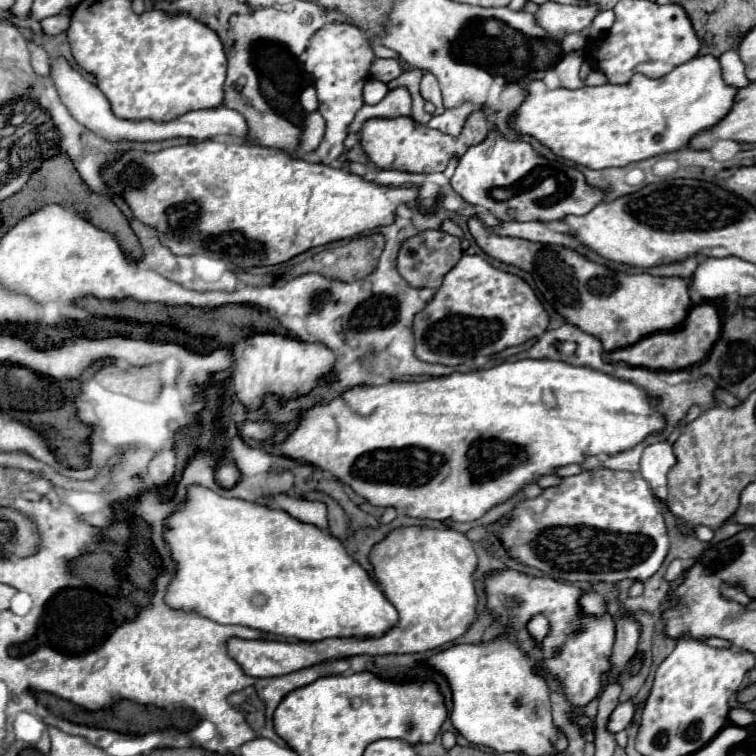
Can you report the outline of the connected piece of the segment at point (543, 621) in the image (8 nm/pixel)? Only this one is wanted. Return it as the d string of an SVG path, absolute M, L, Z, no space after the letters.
M539 614L539 616L533 616L533 618L527 622L525 628L527 628L531 640L535 642L535 646L541 648L541 642L543 642L543 638L545 638L547 632L549 632L549 620L547 620L543 614Z

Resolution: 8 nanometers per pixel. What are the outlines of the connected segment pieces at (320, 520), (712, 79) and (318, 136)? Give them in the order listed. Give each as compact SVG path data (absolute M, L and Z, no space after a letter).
M281 494L281 496L273 498L273 506L285 510L287 514L291 514L293 518L297 518L301 522L315 524L317 528L329 532L327 506L323 502L317 502L317 500L311 502L311 500L305 500L305 498L293 498L293 496Z
M697 56L655 80L635 74L621 86L605 84L577 90L549 90L543 80L519 82L529 92L513 112L509 126L521 136L535 138L555 156L591 170L627 166L685 148L691 136L715 126L727 116L737 94L737 88L723 82L719 60L713 56Z
M315 110L307 116L305 120L305 126L303 126L303 136L301 136L301 146L299 150L293 154L293 156L303 156L311 150L315 150L319 146L319 142L323 140L323 134L325 134L325 120L323 116Z

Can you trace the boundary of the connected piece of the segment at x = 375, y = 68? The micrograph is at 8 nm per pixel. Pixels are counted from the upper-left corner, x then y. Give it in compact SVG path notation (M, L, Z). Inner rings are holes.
M377 58L369 70L371 78L375 80L381 80L381 82L391 82L393 78L397 78L401 74L401 64L399 60L385 60L385 58Z

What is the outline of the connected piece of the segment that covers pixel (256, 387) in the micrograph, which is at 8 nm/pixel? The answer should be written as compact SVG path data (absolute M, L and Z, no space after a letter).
M253 334L243 344L243 356L237 362L233 386L239 402L247 412L259 410L267 394L279 396L281 402L287 402L299 396L307 396L319 384L319 378L325 378L327 384L333 382L331 370L335 366L335 356L323 344L305 344L277 334Z

